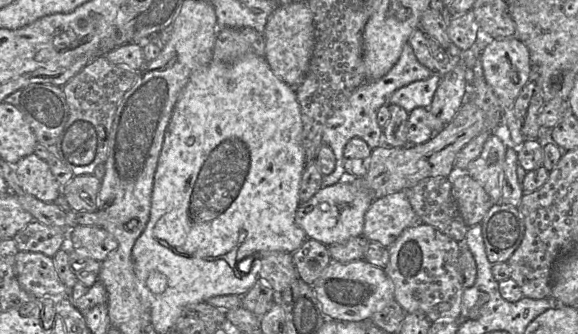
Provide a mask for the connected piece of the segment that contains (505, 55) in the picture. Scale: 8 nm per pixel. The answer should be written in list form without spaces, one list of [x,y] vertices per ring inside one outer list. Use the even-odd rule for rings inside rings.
[[[515,37],[488,40],[481,51],[483,75],[493,88],[504,111],[500,124],[506,124],[510,130],[511,139],[515,146],[526,141],[521,123],[515,113],[515,102],[522,88],[531,80],[530,52],[527,46]]]

